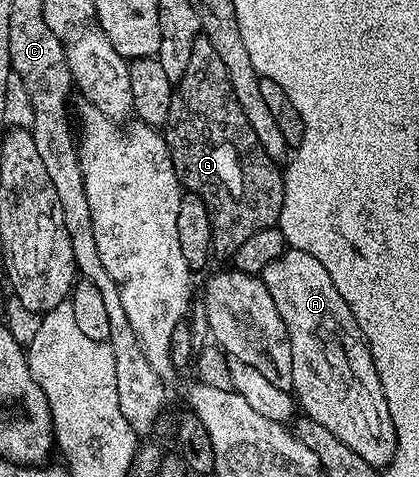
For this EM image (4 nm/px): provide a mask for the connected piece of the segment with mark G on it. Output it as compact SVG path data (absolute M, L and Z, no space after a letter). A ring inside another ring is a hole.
M198 36L194 40L192 56L188 59L188 68L174 86L172 107L168 107L168 119L164 126L166 146L172 155L174 170L183 190L195 193L208 207L208 219L212 223L212 250L222 257L229 258L256 231L273 229L278 224L278 216L284 203L284 176L279 162L273 161L260 147L252 123L240 111L232 83L228 83L228 71L224 71L224 62L216 55L212 43Z

